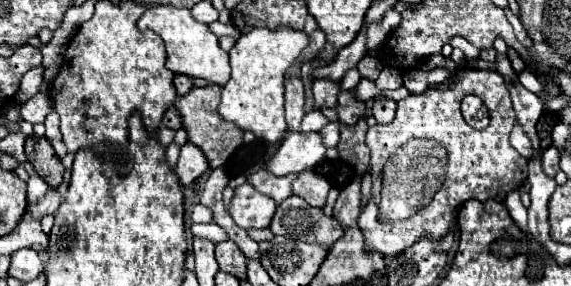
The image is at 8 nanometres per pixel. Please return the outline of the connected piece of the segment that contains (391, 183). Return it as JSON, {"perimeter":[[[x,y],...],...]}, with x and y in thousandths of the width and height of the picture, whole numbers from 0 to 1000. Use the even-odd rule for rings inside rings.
{"perimeter":[[[802,234],[788,269],[785,311],[753,304],[736,332],[715,332],[697,353],[697,388],[687,430],[655,437],[641,465],[641,507],[651,542],[651,696],[634,724],[627,787],[641,829],[641,857],[665,878],[676,899],[690,899],[711,878],[718,857],[739,829],[774,836],[795,794],[795,738],[806,710],[820,696],[837,696],[851,710],[855,696],[883,703],[897,661],[907,661],[921,619],[921,556],[907,549],[907,528],[893,507],[893,451],[900,444],[900,381],[893,325],[883,304],[883,276],[872,248],[848,248],[830,234]],[[816,325],[830,325],[848,346],[858,381],[858,437],[844,458],[827,451],[806,402],[806,360]]]}

